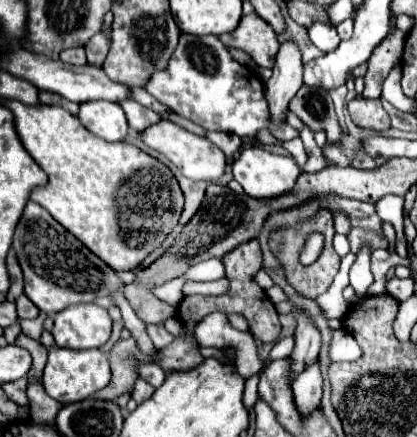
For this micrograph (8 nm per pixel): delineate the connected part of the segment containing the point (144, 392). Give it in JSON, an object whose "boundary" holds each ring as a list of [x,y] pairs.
{"boundary":[[[137,379],[137,383],[135,383],[135,387],[133,387],[133,393],[131,393],[131,397],[135,399],[135,403],[137,405],[141,405],[143,401],[147,401],[151,395],[153,395],[153,387],[149,387],[149,383],[145,383],[143,379]]]}

